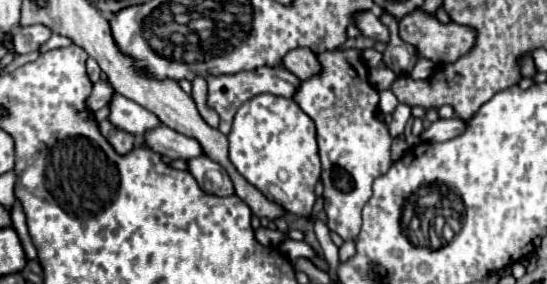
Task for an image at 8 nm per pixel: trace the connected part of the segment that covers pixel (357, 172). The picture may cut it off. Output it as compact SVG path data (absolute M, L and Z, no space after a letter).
M326 50L324 54L316 54L316 58L320 62L320 72L302 80L292 100L316 126L326 224L344 240L354 240L362 226L362 208L372 196L372 182L392 166L392 138L386 124L376 118L378 90L368 80L368 66L362 60L362 50Z

